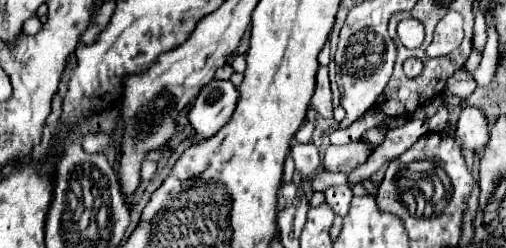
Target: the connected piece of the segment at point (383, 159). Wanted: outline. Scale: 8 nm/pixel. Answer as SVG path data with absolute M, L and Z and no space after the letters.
M408 119L404 125L400 127L392 127L386 133L384 143L376 149L376 153L372 153L368 157L368 161L360 167L356 167L350 175L348 175L348 185L354 187L356 183L370 179L370 175L374 171L378 171L384 163L392 161L394 157L402 155L414 141L420 139L420 135L428 133L428 123L426 121L416 121L416 119Z

